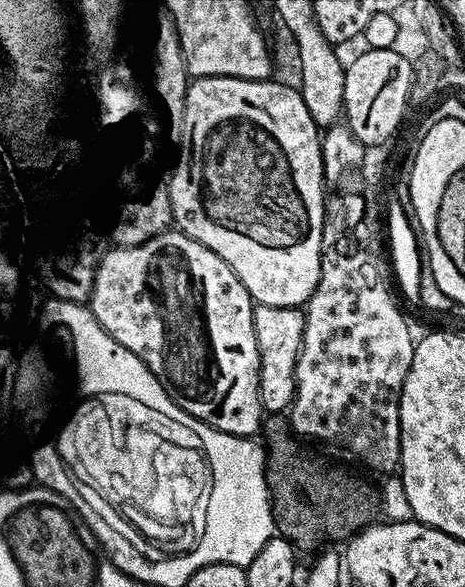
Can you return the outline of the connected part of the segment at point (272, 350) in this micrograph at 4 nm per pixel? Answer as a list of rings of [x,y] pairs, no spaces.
[[[260,306],[254,308],[254,327],[260,348],[260,398],[266,414],[289,411],[294,401],[294,373],[306,332],[306,316],[296,306]]]

